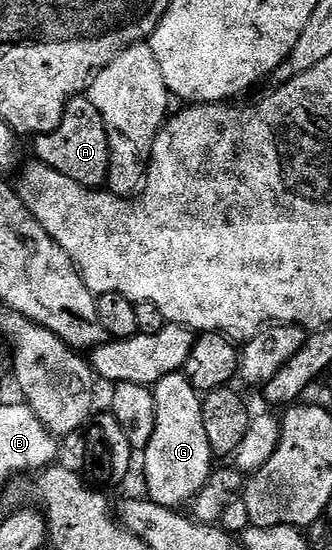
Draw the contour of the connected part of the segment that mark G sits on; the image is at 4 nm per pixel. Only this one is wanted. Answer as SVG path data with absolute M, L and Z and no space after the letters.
M182 372L161 378L153 386L153 391L157 426L153 426L149 446L141 452L146 495L161 506L179 510L190 505L213 471L211 447L203 421L203 396Z

